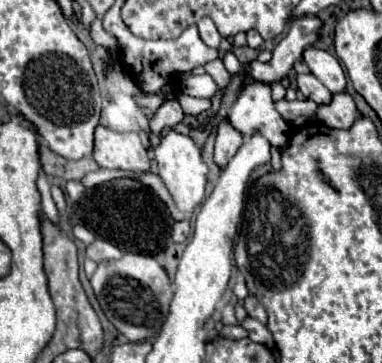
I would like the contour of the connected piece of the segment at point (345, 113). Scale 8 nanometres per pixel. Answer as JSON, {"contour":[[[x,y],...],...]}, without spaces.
{"contour":[[[348,92],[334,94],[332,102],[328,106],[320,106],[316,114],[322,124],[330,128],[342,128],[342,130],[348,130],[360,118],[356,102]]]}

